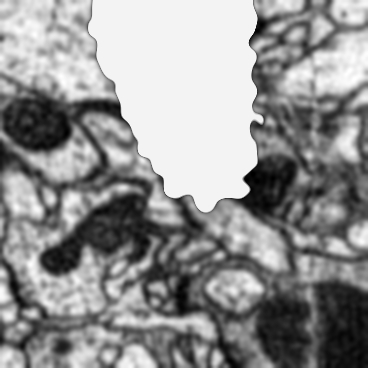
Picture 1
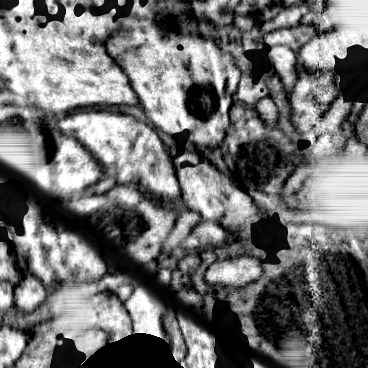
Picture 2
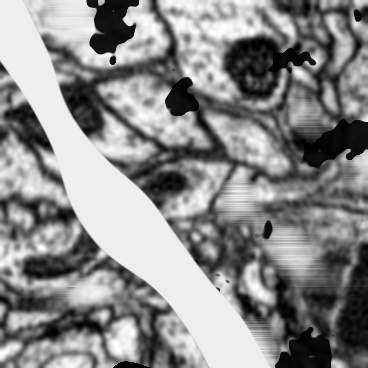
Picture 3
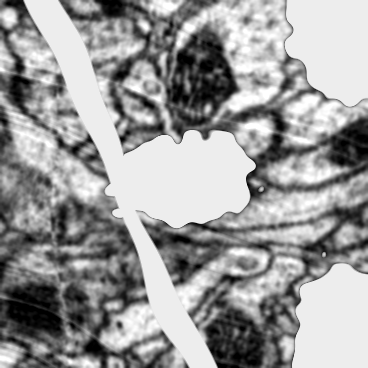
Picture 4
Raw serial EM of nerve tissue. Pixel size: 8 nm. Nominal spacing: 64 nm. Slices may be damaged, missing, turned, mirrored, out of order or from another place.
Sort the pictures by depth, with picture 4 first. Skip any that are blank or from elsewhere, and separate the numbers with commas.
4, 3, 2, 1

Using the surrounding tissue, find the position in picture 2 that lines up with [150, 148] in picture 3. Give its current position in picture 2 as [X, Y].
[104, 178]

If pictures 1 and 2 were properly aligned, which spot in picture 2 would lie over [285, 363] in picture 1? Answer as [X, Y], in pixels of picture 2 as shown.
[279, 345]

